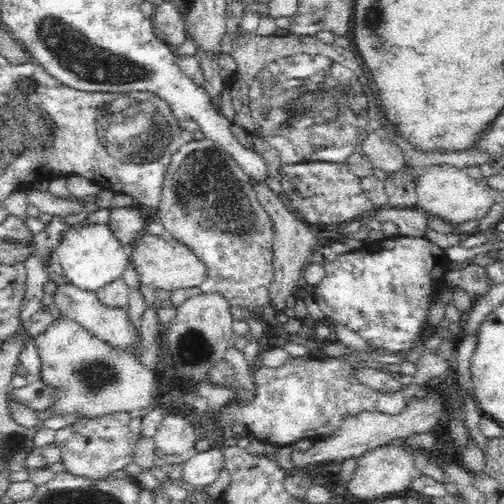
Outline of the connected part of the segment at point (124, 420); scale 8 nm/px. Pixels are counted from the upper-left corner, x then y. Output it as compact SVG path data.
M120 412L98 418L84 417L56 431L54 443L61 448L60 461L66 472L89 479L106 479L134 462L134 447L140 437L130 431L130 419L128 413Z

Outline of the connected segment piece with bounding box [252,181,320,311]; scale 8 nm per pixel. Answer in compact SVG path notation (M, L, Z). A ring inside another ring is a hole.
M252 181L252 184L259 204L262 204L265 212L274 223L274 279L270 284L269 298L274 309L284 311L287 308L286 298L294 295L294 291L302 286L303 268L311 261L313 252L319 247L316 238L320 238L320 236L309 230L307 224L290 210L283 198L278 197L270 190L268 184L256 183L256 181Z

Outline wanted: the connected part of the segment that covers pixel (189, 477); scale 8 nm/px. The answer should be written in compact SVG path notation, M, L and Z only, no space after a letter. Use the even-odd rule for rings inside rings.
M217 446L196 453L183 462L181 482L189 489L201 490L212 484L223 469L224 453Z

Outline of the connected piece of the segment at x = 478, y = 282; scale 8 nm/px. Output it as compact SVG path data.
M468 265L458 270L448 268L443 281L452 287L460 287L474 300L487 294L494 286L494 283L486 277L485 266L480 265Z

